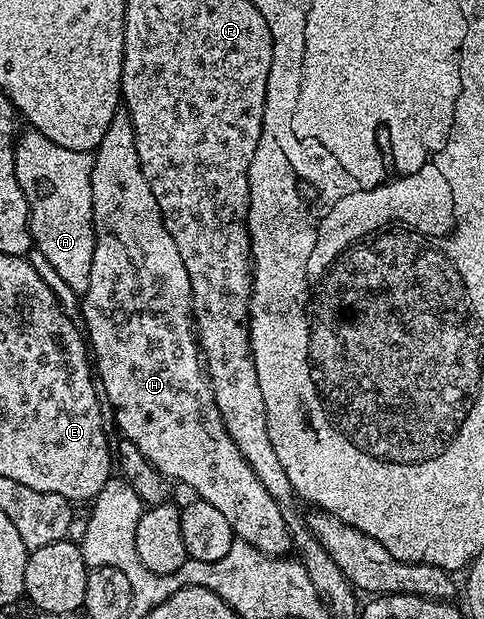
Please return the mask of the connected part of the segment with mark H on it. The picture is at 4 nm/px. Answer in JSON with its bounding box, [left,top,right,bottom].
[81,109,292,556]

